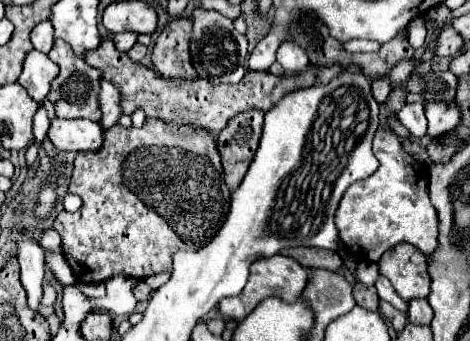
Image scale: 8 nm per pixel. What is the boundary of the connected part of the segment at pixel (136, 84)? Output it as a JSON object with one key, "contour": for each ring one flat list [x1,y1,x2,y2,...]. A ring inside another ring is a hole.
{"contour":[[103,39,101,47,93,53,87,53,85,61,103,73,103,79,113,81,121,89,121,107,127,115,133,115,137,109,143,109,147,117,159,117,163,121,175,121,177,125,195,125,205,131,219,133,231,117,249,109,269,111,283,95,293,89,309,87,317,81,317,71,303,71,303,75,281,75,275,77,269,71,249,71,235,85,211,85,207,79,197,81,165,81,155,71,133,63,127,53,119,53,111,39]]}

